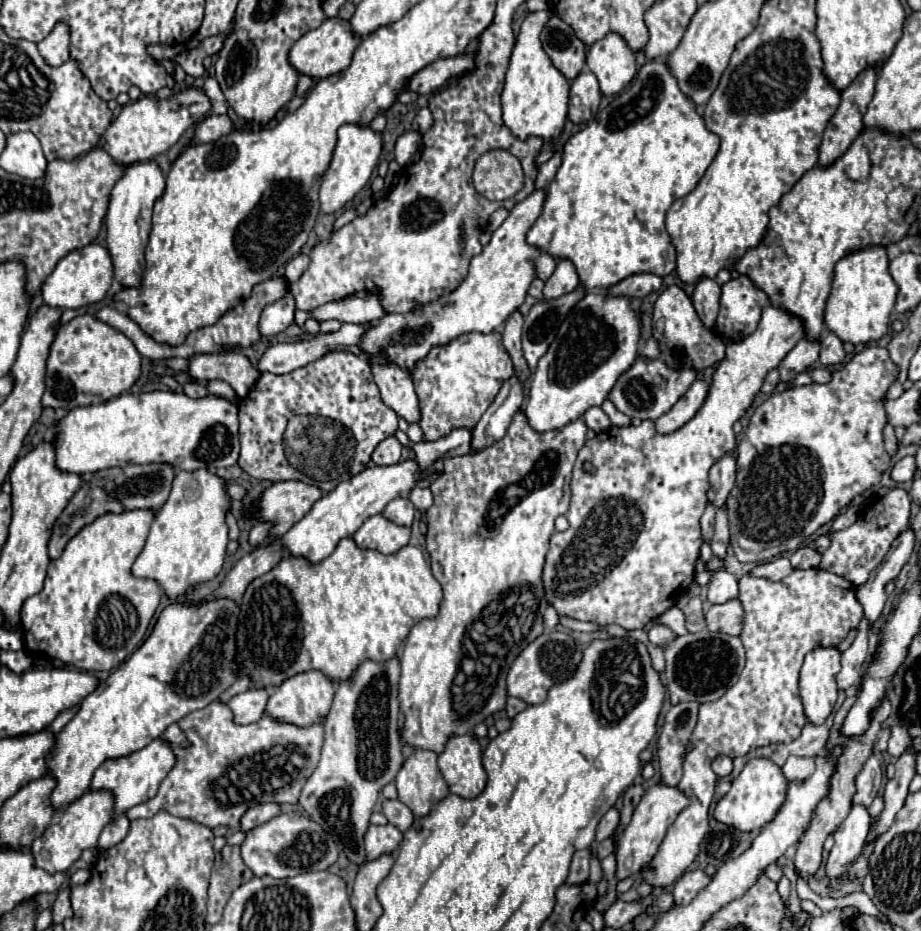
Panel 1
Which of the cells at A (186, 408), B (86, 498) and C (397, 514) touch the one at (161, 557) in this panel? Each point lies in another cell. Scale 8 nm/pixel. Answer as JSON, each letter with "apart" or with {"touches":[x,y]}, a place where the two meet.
{"A":{"touches":[192,470]},"B":{"touches":[169,492]},"C":"apart"}

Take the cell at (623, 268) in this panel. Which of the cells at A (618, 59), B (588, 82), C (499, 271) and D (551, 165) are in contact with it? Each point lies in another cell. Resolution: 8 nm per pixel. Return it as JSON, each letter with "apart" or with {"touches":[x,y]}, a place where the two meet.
{"A":{"touches":[626,86]},"B":{"touches":[596,114]},"C":{"touches":[534,222]},"D":{"touches":[556,170]}}

